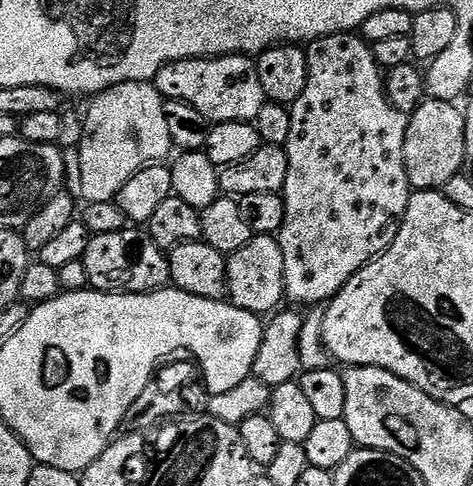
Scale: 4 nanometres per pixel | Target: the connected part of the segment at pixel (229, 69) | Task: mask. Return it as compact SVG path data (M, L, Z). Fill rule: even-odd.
M223 54L217 58L183 58L166 64L156 73L154 85L163 98L198 108L209 124L218 122L255 123L266 103L258 68L247 54Z

